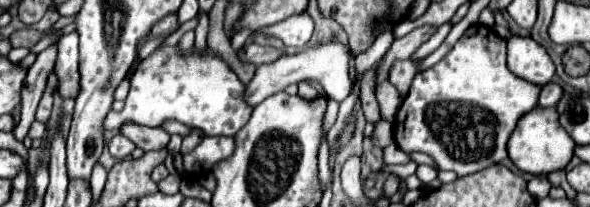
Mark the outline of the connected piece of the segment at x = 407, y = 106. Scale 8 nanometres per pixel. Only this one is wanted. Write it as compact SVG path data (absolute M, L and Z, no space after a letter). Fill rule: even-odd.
M483 24L469 26L441 62L415 76L411 90L395 116L393 130L397 146L407 154L429 154L439 170L451 170L457 176L467 176L505 160L505 144L517 120L537 106L537 94L541 92L537 84L529 84L527 80L521 80L507 70L505 52L505 40L493 30Z

